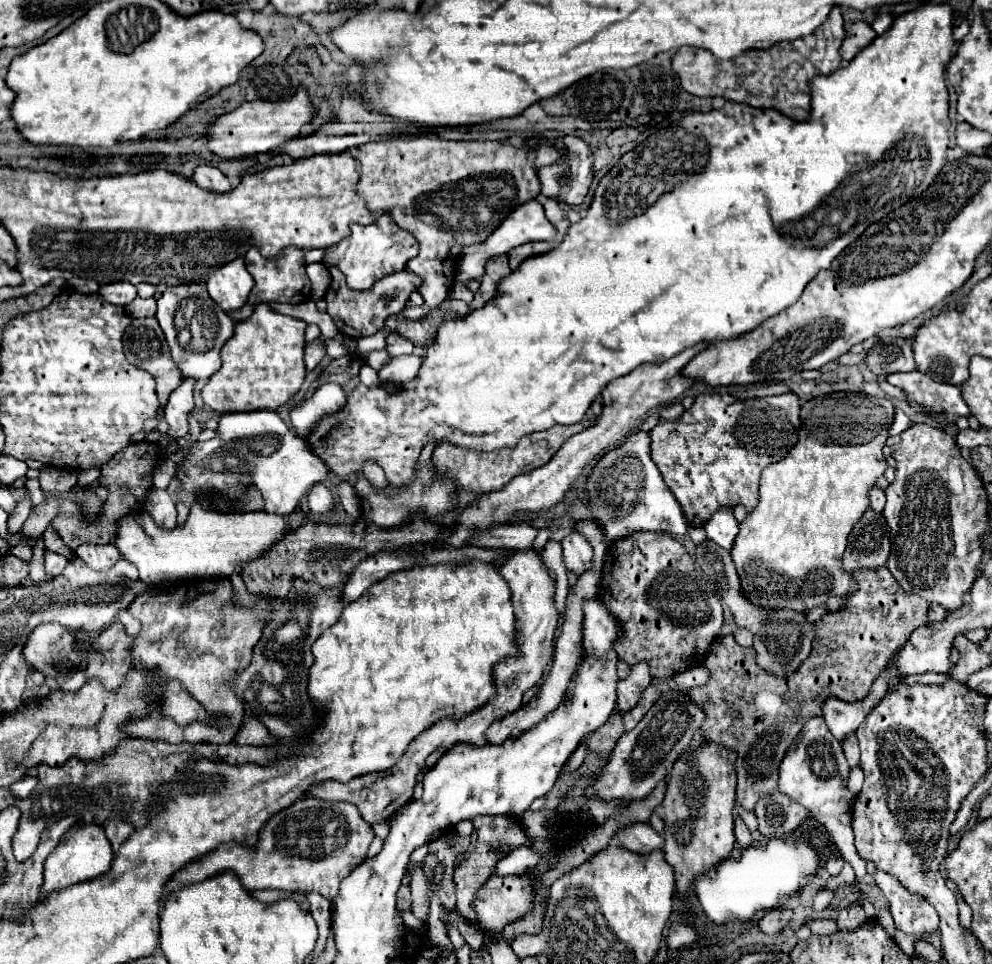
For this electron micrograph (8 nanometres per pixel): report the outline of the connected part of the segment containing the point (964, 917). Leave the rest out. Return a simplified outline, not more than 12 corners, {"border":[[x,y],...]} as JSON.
{"border":[[955,890],[959,909],[959,922],[964,929],[970,930],[971,908]]}

